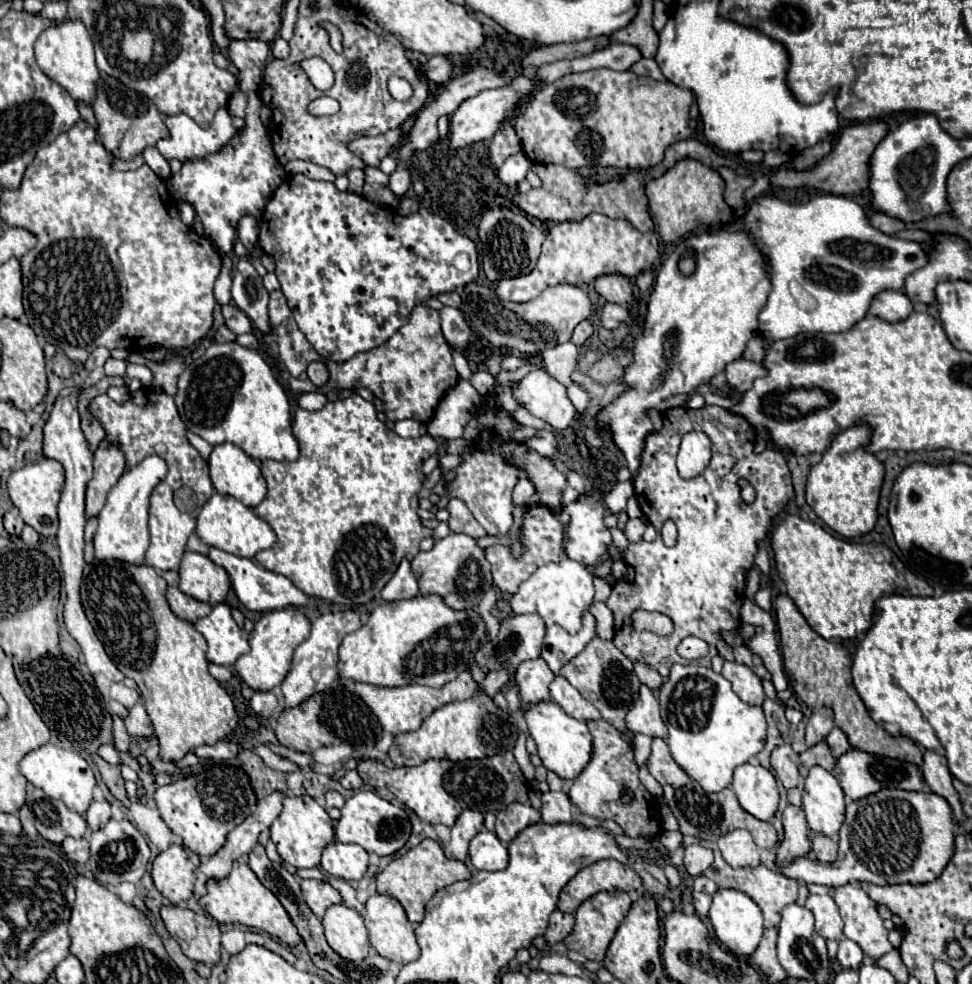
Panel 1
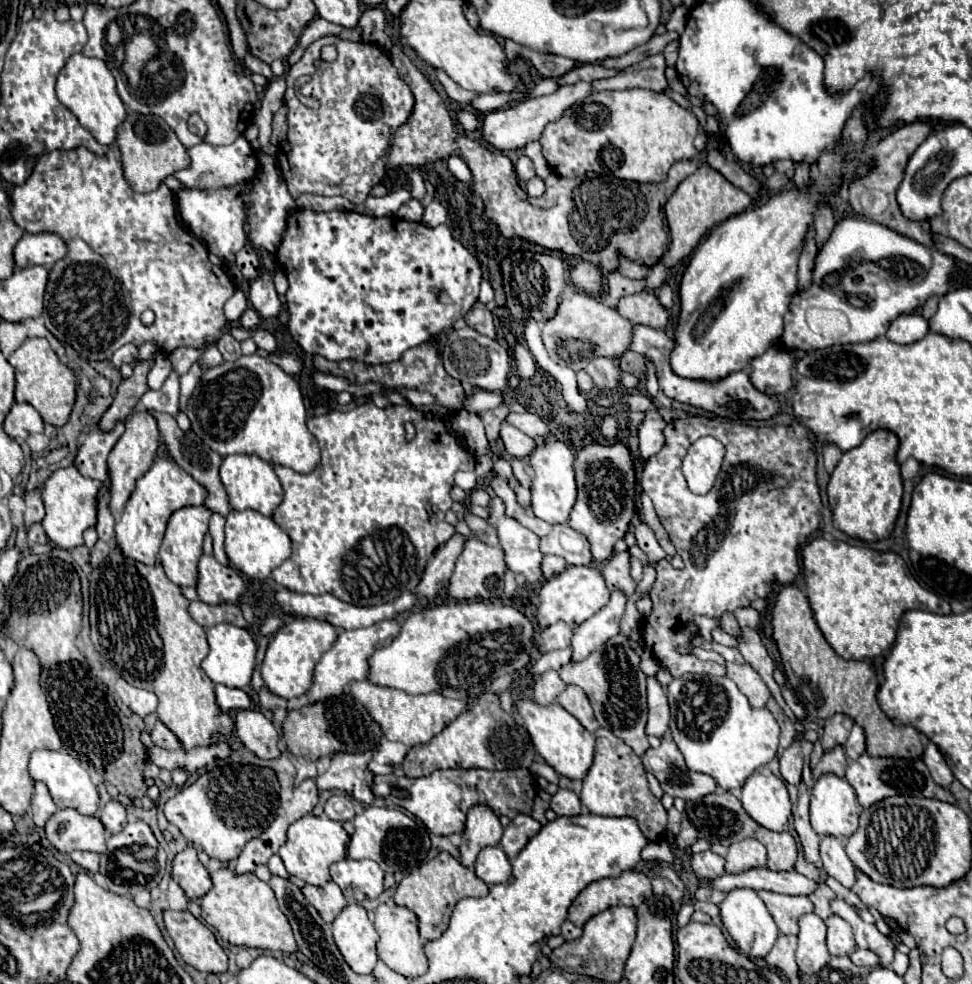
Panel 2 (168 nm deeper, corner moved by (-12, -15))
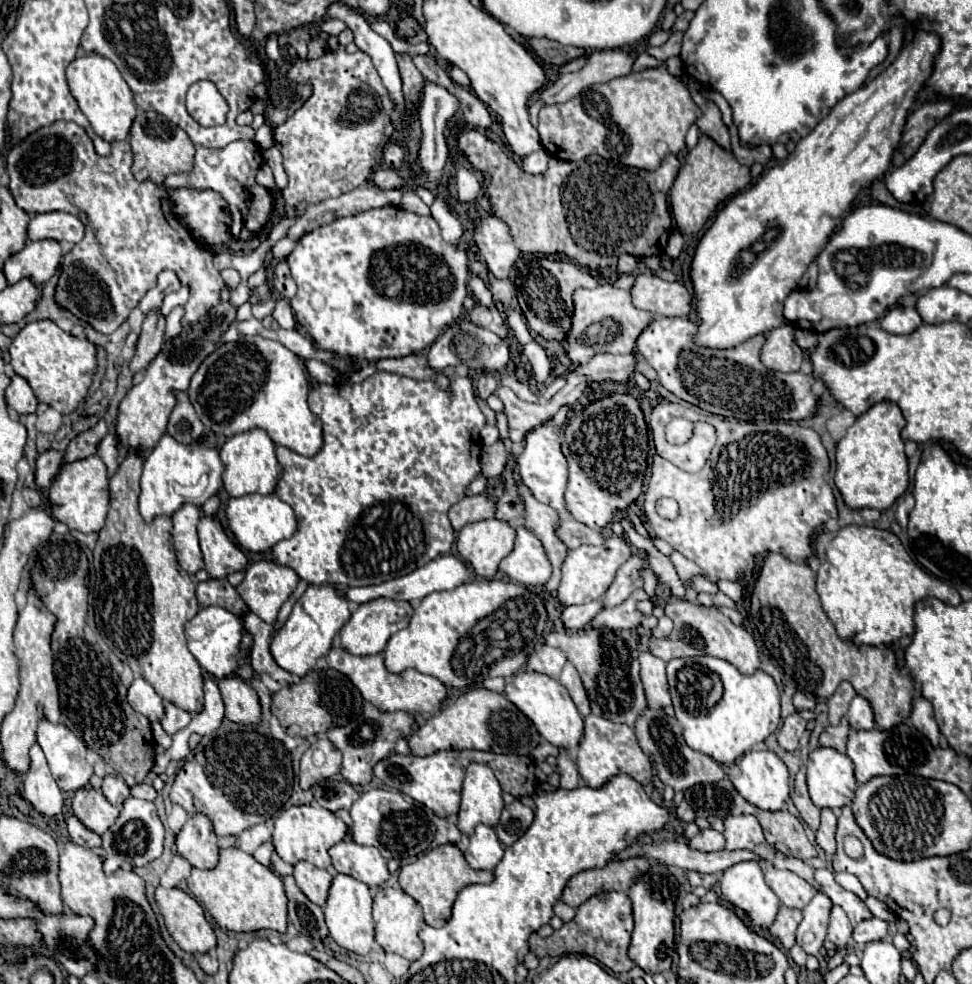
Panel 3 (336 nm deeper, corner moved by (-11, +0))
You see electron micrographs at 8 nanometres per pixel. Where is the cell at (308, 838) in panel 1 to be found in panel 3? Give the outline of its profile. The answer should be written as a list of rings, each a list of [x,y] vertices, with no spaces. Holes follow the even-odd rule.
[[[300,805],[300,807],[290,807],[280,813],[280,817],[274,823],[274,837],[272,843],[276,847],[276,853],[288,861],[288,863],[298,863],[298,861],[308,861],[316,867],[330,869],[330,855],[328,849],[342,841],[348,833],[348,825],[338,819],[332,811],[316,805]]]

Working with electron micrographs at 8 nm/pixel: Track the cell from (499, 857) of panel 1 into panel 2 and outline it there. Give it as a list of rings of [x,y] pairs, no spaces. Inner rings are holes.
[[[487,846],[479,852],[475,862],[475,874],[487,884],[501,884],[511,878],[511,864],[499,846]]]

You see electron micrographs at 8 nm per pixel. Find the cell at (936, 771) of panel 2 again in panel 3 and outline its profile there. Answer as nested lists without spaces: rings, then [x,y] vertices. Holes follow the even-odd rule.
[[[918,697],[914,701],[910,721],[934,747],[940,747],[940,731],[938,731],[938,725],[934,721],[934,715],[932,715],[932,705],[926,699]]]

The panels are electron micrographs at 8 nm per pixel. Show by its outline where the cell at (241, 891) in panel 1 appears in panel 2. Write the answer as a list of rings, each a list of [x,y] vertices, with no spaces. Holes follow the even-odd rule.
[[[221,868],[211,874],[213,888],[201,898],[201,918],[211,924],[225,942],[233,946],[267,948],[279,952],[295,952],[297,944],[285,914],[279,910],[275,892],[255,874],[235,874],[231,868]]]

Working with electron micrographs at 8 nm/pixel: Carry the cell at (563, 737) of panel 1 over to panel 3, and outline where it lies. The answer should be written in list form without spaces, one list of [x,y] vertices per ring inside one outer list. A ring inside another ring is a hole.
[[[520,671],[516,673],[504,691],[506,699],[512,701],[522,713],[526,713],[526,717],[530,717],[530,721],[536,725],[538,733],[552,743],[558,749],[572,749],[578,747],[578,741],[582,739],[582,729],[584,729],[584,719],[578,713],[574,701],[570,699],[570,695],[566,693],[566,689],[554,681],[548,675],[542,673],[530,673],[530,671]]]

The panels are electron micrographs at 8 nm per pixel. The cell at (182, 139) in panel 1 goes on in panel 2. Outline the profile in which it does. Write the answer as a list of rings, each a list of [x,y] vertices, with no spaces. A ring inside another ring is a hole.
[[[239,136],[231,146],[211,146],[207,142],[201,142],[201,144],[189,148],[187,152],[191,156],[189,168],[173,174],[183,184],[183,188],[191,188],[191,190],[233,188],[233,186],[239,186],[239,184],[253,180],[257,174],[259,160],[257,160],[257,156],[253,156],[253,150],[243,136]]]

